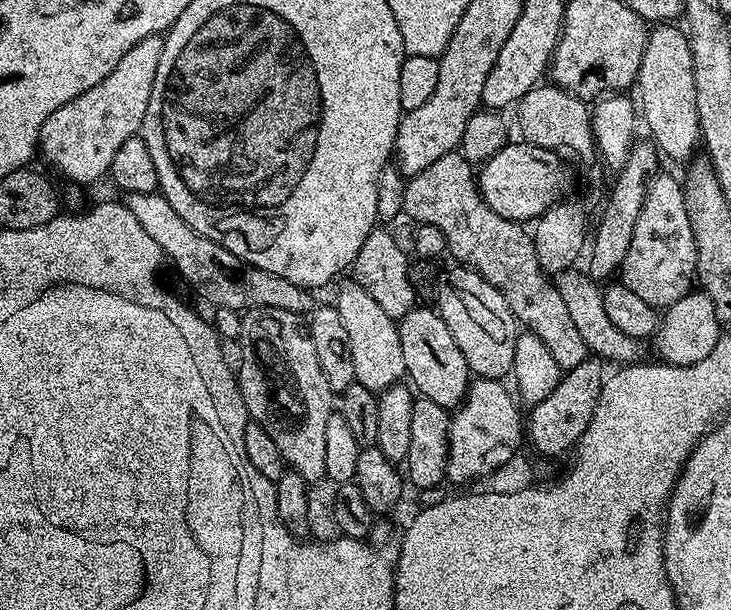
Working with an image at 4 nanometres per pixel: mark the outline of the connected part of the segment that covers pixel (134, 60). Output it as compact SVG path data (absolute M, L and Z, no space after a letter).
M160 36L142 38L122 54L122 62L118 62L98 86L90 86L90 90L78 94L66 102L66 106L58 106L58 110L46 118L40 131L38 152L48 159L50 167L57 168L66 179L76 184L92 184L108 176L108 167L114 162L114 154L118 154L118 146L143 129L163 45Z

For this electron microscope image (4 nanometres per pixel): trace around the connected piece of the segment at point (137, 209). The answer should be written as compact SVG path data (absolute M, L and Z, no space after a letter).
M127 193L126 203L130 214L138 218L139 224L158 242L165 257L184 275L184 280L204 300L212 303L213 309L229 308L243 313L250 308L281 308L287 312L304 314L313 307L313 293L307 288L298 286L278 274L270 274L270 270L256 268L252 264L245 264L230 250L218 246L210 238L198 234L194 226L182 222L178 218L178 210L166 202L166 198L159 194Z

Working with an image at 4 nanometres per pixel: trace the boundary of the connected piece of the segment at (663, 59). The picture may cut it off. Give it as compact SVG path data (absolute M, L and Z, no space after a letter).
M660 22L649 31L646 50L642 54L639 88L638 108L643 123L645 120L652 131L651 139L657 149L667 159L669 156L672 160L687 161L693 155L691 152L695 150L696 144L698 148L702 137L694 90L694 58L690 54L688 37L683 27L672 22Z

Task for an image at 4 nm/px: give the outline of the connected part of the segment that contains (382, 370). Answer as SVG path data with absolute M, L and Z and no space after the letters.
M348 278L337 290L334 306L346 326L347 336L350 337L350 358L354 362L356 383L377 394L401 383L406 373L397 321L392 320L390 314L386 314L386 310L382 310L382 306L378 306L378 302L374 302L374 298L366 294L364 287L352 278Z

